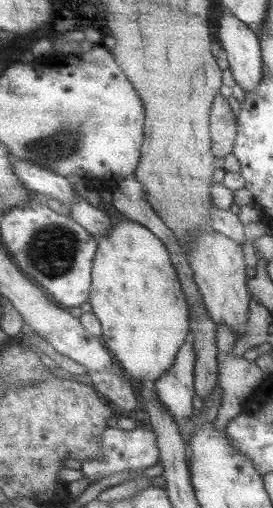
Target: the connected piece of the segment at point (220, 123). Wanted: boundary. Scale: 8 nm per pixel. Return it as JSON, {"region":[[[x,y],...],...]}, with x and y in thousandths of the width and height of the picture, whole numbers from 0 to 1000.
{"region":[[[799,187],[788,193],[773,224],[773,254],[784,276],[784,305],[824,311],[857,303],[857,289],[872,276],[872,232],[846,211],[846,203]]]}

